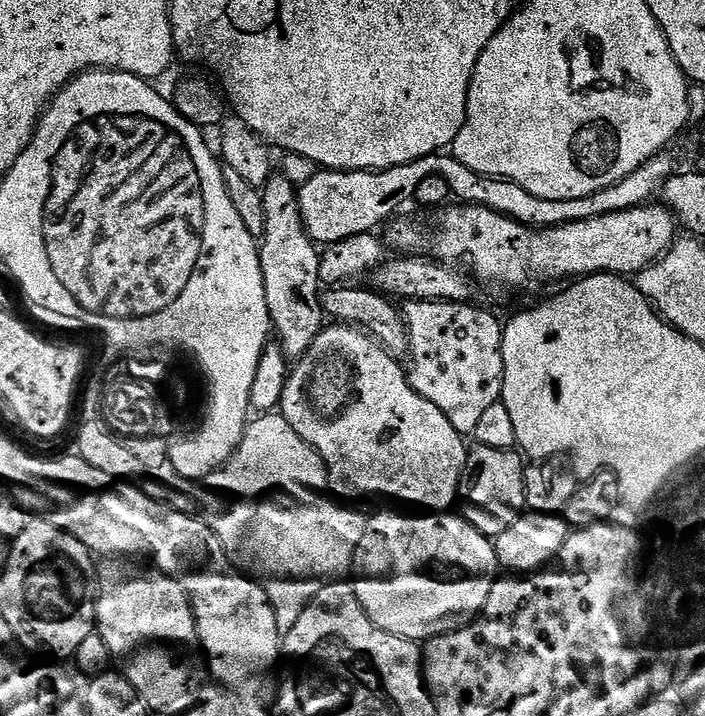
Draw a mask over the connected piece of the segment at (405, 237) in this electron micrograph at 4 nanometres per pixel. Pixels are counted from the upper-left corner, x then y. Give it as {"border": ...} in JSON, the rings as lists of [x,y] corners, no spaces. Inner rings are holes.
{"border":[[[456,202],[443,210],[424,214],[428,216],[416,216],[413,220],[393,219],[387,225],[386,240],[391,247],[393,244],[400,254],[431,256],[433,260],[445,262],[463,262],[470,266],[473,277],[481,285],[505,284],[508,288],[520,288],[527,280],[544,280],[547,276],[553,276],[556,280],[562,279],[563,276],[583,278],[592,276],[595,272],[615,272],[618,276],[632,278],[643,268],[650,267],[654,261],[660,259],[678,239],[678,221],[675,215],[663,203],[656,203],[614,214],[602,214],[598,218],[582,222],[560,224],[557,228],[537,228],[525,227],[489,208]]]}

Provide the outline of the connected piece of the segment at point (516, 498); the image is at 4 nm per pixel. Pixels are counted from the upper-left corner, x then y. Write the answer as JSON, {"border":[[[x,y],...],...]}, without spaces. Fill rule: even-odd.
{"border":[[[476,444],[466,458],[464,477],[460,480],[460,496],[464,509],[462,515],[478,531],[489,538],[495,538],[514,526],[526,512],[526,482],[524,469],[526,460],[519,451],[506,448],[491,448]]]}

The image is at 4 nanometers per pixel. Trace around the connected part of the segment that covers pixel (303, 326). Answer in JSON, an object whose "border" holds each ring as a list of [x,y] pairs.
{"border":[[[269,175],[264,183],[262,195],[265,208],[265,232],[259,245],[262,278],[266,286],[266,306],[270,310],[270,318],[275,339],[288,358],[299,358],[310,350],[314,338],[318,338],[321,328],[326,324],[326,313],[322,303],[322,281],[320,279],[320,252],[316,241],[308,237],[300,213],[300,193],[297,185],[291,184],[284,176]]]}

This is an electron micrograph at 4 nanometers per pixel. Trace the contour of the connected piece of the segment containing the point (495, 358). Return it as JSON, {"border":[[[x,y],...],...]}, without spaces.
{"border":[[[410,300],[402,308],[410,338],[406,364],[408,381],[415,392],[422,394],[422,398],[434,402],[434,406],[438,406],[438,410],[450,418],[450,426],[462,434],[475,433],[482,413],[488,407],[501,403],[504,395],[504,324],[494,313],[475,308],[474,305],[472,302],[453,304],[450,300]]]}

